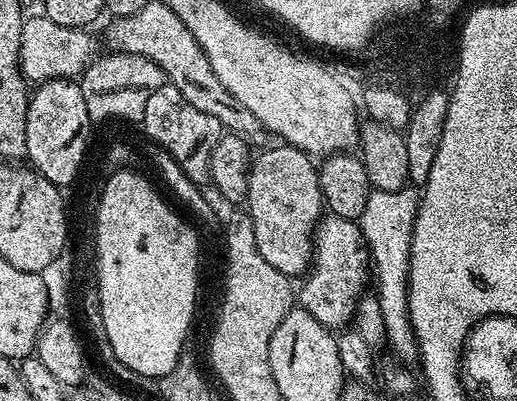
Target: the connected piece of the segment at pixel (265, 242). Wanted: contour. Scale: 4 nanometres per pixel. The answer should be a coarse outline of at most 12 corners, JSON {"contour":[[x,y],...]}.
{"contour":[[287,143],[255,154],[246,212],[290,279],[312,264],[320,171]]}

